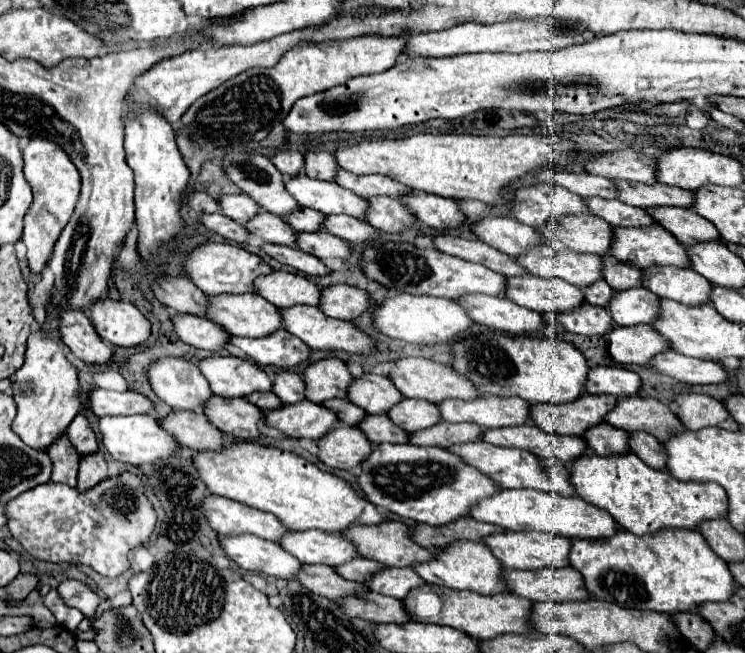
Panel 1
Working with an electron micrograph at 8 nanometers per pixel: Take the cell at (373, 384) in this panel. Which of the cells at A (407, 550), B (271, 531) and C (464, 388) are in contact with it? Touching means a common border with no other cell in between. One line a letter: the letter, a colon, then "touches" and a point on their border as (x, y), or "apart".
A: apart
B: apart
C: touches (396, 387)

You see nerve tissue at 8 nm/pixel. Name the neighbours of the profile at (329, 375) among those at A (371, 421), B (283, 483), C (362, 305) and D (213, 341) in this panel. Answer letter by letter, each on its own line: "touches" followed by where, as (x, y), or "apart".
A: apart
B: apart
C: apart
D: apart

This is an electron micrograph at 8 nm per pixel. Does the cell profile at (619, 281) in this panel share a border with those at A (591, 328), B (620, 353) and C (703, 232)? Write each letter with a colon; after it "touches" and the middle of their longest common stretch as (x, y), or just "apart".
A: apart
B: apart
C: apart

